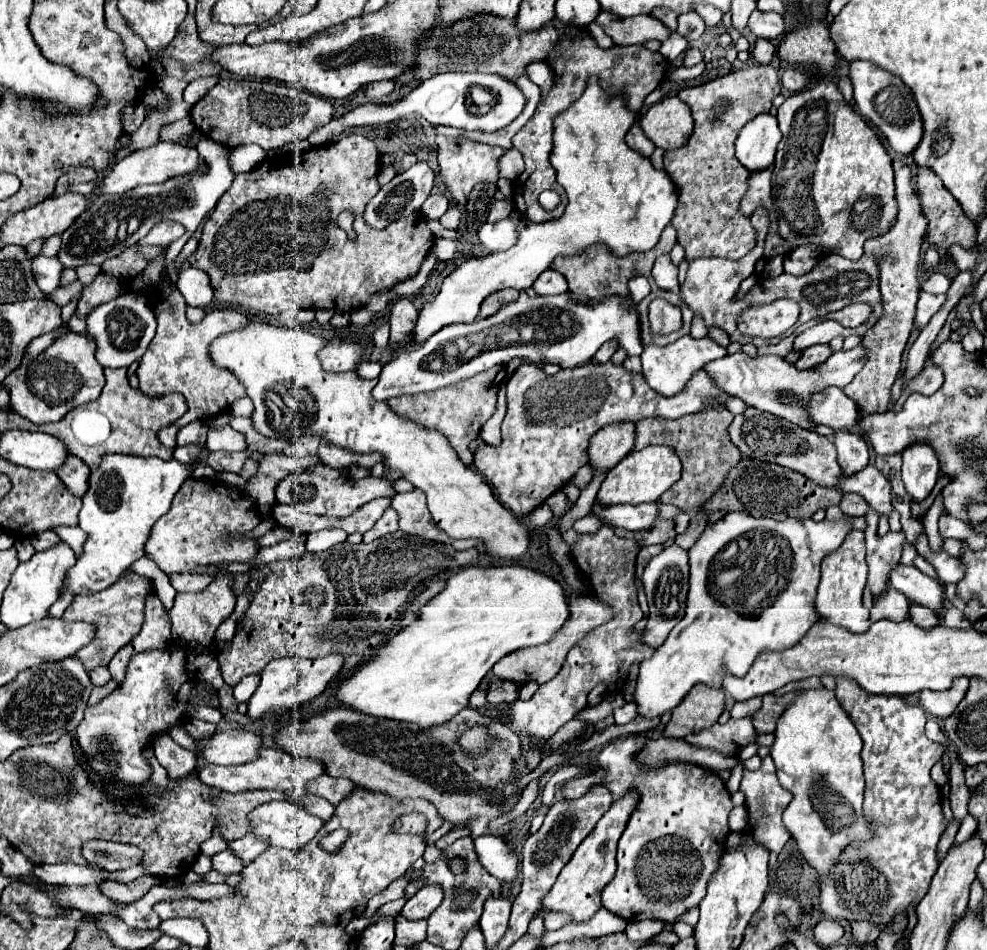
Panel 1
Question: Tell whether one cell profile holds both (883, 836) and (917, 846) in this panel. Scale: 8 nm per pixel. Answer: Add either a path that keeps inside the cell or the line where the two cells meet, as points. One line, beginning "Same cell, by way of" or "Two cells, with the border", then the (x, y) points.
Same cell, by way of (900, 845)

